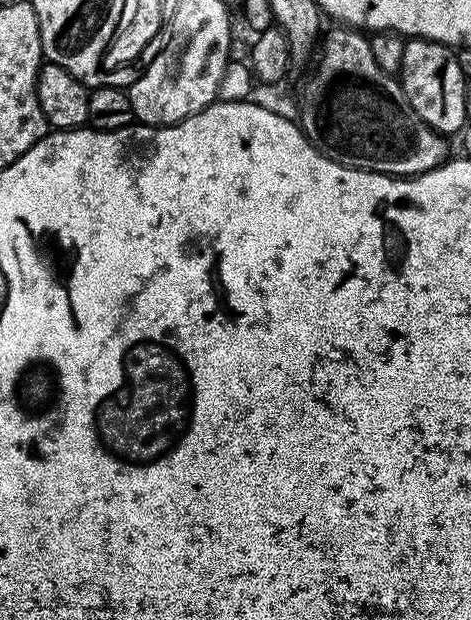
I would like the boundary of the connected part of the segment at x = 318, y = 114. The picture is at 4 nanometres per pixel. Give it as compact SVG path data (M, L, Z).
M334 26L327 36L325 33L321 37L313 64L310 77L302 84L297 119L306 139L329 160L349 168L368 168L372 172L401 177L419 176L446 163L447 137L429 128L412 110L401 83L391 73L376 66L370 41L361 31L349 26Z

